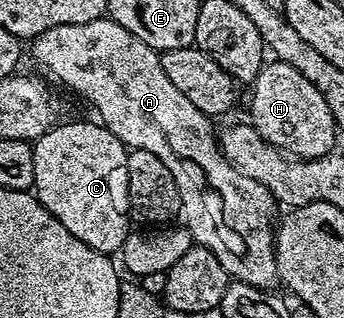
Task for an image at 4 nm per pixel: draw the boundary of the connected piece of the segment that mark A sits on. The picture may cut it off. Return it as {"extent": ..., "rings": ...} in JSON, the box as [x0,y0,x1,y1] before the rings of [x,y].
{"extent":[30,17,280,291],"rings":[[[111,17],[86,21],[82,25],[54,25],[54,29],[46,29],[46,33],[37,35],[35,39],[31,40],[30,47],[32,47],[33,57],[58,82],[65,83],[66,86],[77,91],[78,94],[89,99],[96,106],[96,111],[100,114],[97,115],[99,122],[103,123],[106,129],[110,129],[110,133],[114,133],[114,137],[118,137],[118,141],[122,141],[124,146],[129,149],[154,153],[154,157],[158,157],[158,161],[162,161],[162,165],[166,165],[166,169],[170,169],[170,173],[174,177],[174,185],[178,185],[182,223],[192,234],[193,244],[210,249],[210,253],[214,253],[214,257],[218,257],[218,261],[222,261],[222,269],[226,269],[233,280],[249,283],[263,291],[272,291],[280,283],[280,273],[276,264],[276,232],[274,230],[278,223],[278,214],[276,215],[278,204],[275,196],[266,185],[262,185],[262,181],[254,181],[254,177],[246,177],[246,173],[242,173],[230,165],[230,161],[220,151],[217,132],[215,130],[212,132],[213,120],[206,113],[202,113],[202,109],[196,108],[179,89],[174,89],[170,77],[166,77],[166,73],[162,69],[159,51],[146,45],[146,41],[138,41],[138,37],[134,37],[134,33],[130,33],[130,29],[122,29],[122,25],[118,25]]]}

